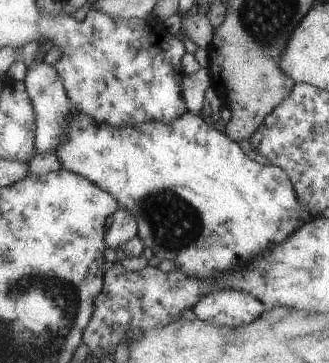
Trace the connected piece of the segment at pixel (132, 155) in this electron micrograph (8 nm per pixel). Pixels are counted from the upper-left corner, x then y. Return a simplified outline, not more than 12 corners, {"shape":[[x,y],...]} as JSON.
{"shape":[[187,111],[74,112],[55,151],[153,254],[216,278],[313,219]]}

